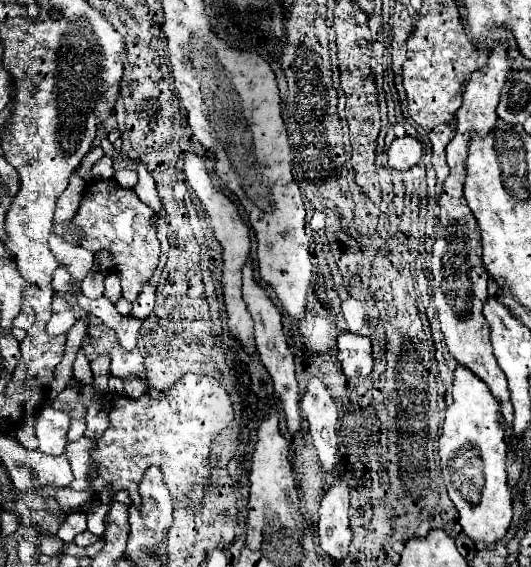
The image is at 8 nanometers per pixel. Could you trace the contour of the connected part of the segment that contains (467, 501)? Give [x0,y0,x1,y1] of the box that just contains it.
[438,366,512,548]

